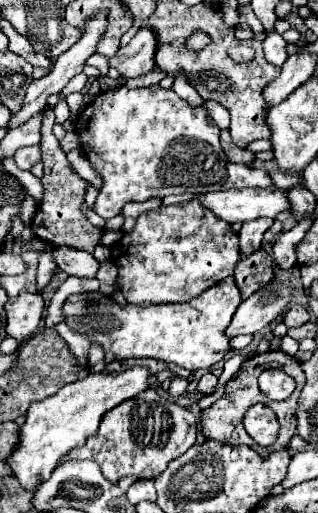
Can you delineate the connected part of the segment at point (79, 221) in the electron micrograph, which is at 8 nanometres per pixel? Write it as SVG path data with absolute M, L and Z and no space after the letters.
M48 107L48 109L44 109L42 141L40 141L42 163L44 163L44 177L42 177L44 201L42 201L42 207L36 211L32 229L48 245L54 245L54 247L68 245L68 247L78 247L78 249L92 253L94 247L100 243L102 231L98 227L90 225L88 219L80 211L80 205L82 205L84 193L86 193L86 181L70 167L64 151L60 149L60 141L52 133L52 123L54 123L54 115L52 115L52 109Z

